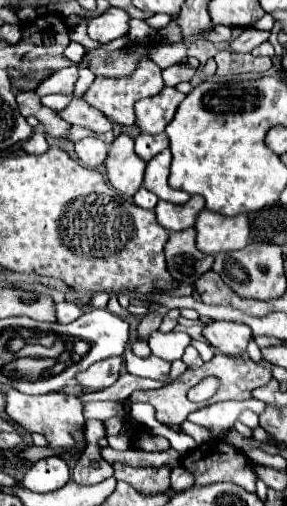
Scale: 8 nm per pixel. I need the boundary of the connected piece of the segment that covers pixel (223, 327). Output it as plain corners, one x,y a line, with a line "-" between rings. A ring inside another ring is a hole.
209,322
203,330
203,336
209,340
215,350
227,356
243,356
251,340
251,328
235,322

